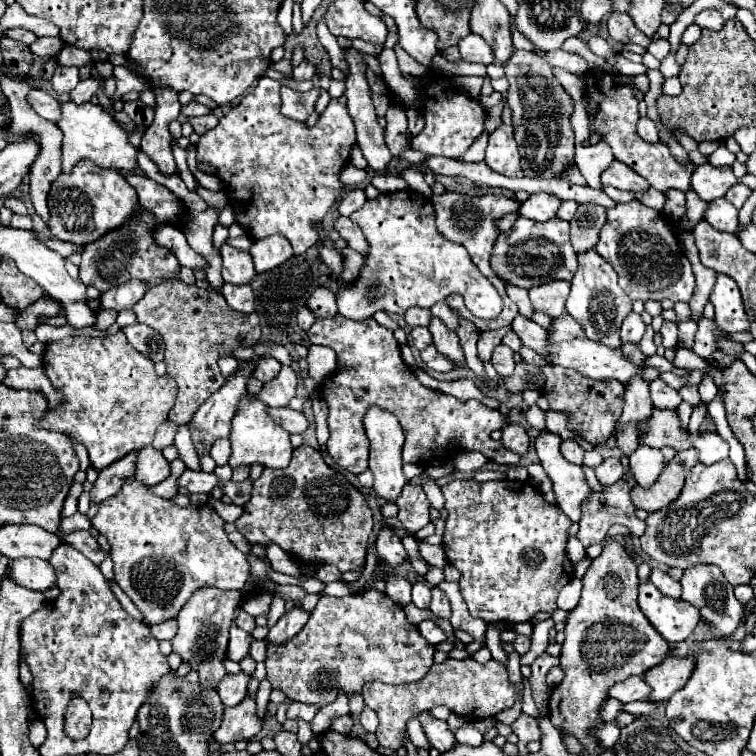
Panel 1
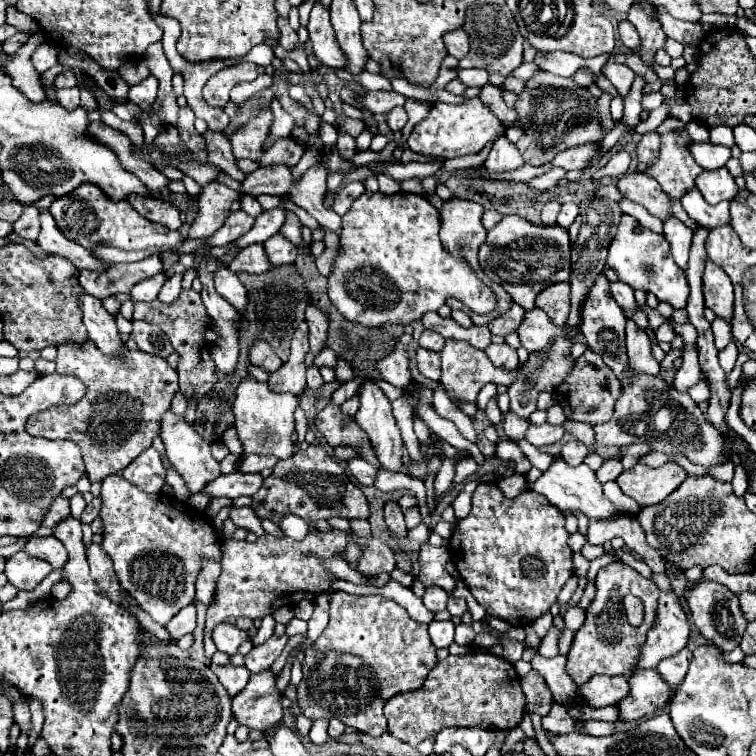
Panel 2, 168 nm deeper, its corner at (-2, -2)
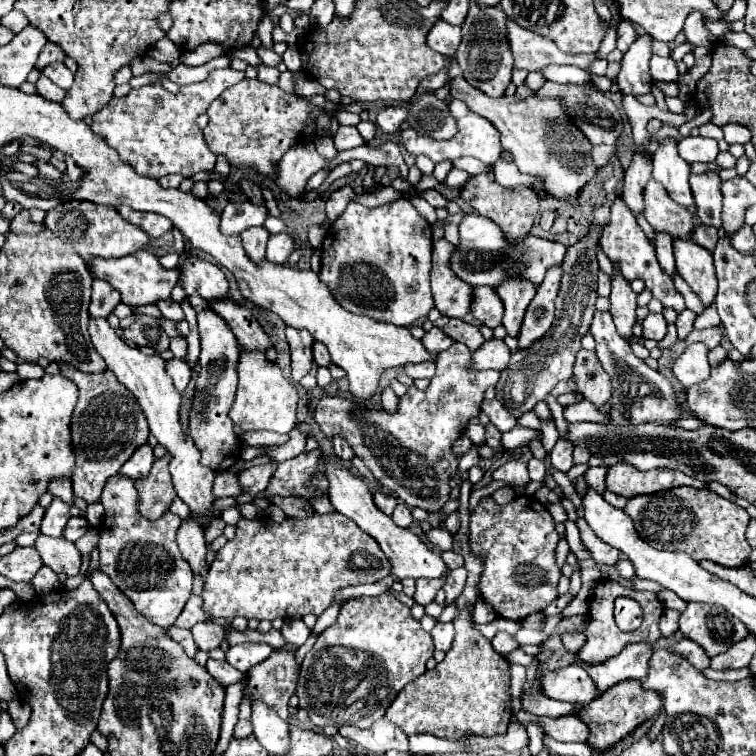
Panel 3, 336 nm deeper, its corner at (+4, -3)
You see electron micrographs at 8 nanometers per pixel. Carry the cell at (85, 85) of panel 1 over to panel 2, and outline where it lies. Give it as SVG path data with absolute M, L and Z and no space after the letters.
M60 89L58 91L58 101L66 111L74 111L80 105L80 89Z

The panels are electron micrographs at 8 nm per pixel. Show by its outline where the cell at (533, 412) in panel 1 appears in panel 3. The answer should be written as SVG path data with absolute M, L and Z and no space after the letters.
M527 412L522 418L518 418L518 424L524 426L524 428L532 428L532 430L540 430L542 428L542 422L538 420L538 416L534 412Z

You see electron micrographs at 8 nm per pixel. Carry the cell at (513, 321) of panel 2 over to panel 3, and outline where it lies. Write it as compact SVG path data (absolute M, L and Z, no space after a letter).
M474 286L474 308L470 308L474 318L480 320L482 324L486 324L488 328L496 328L502 324L502 316L504 316L504 308L502 308L502 300L496 296L494 288L484 288L484 292L480 292L480 286Z

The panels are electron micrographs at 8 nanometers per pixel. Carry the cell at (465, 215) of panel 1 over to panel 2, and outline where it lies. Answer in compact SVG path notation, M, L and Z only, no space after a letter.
M452 197L452 199L444 201L442 211L440 211L440 215L442 215L440 239L444 239L444 247L446 247L450 253L454 253L454 255L464 257L464 259L470 263L470 267L478 273L478 277L480 277L492 291L496 291L496 297L498 297L498 307L496 307L496 311L492 311L490 315L478 315L478 313L470 311L466 305L462 305L460 301L456 301L456 299L448 299L448 301L446 301L452 309L462 309L462 311L472 319L474 325L488 325L492 319L496 319L496 315L504 315L504 311L508 311L508 307L512 307L512 297L508 295L508 291L504 291L504 287L492 283L492 281L488 279L488 275L484 275L484 269L480 267L480 261L478 261L478 249L480 249L480 245L482 245L484 239L486 239L486 229L484 229L484 225L482 225L482 213L484 213L484 211L486 211L484 205L480 205L480 203L476 203L476 201L468 201L468 199L458 199L458 197Z

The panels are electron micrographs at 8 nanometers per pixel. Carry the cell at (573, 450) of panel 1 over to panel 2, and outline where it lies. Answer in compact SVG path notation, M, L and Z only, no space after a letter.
M568 441L568 443L564 443L560 455L562 455L562 459L564 459L568 465L576 467L576 465L580 465L580 463L584 461L584 457L588 455L588 449L586 449L584 443L580 443L580 441Z

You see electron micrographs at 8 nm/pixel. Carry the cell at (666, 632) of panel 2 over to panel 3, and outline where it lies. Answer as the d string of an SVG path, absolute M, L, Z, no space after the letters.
M630 644L618 656L606 660L606 664L590 664L588 676L598 684L598 694L606 692L610 686L624 680L642 680L648 670L648 660L652 656L650 644Z

